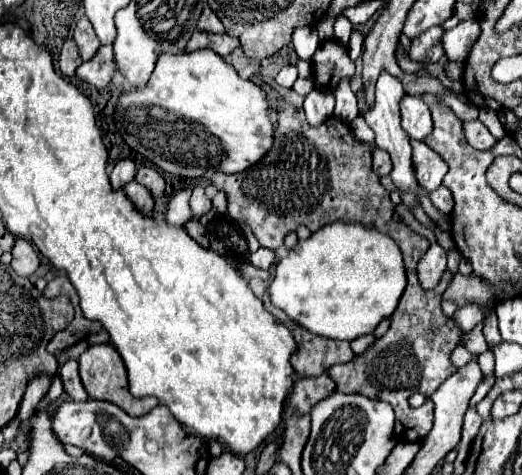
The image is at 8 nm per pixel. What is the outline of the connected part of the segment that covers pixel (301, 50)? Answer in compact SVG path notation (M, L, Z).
M300 27L300 29L296 29L294 35L292 35L292 45L294 45L294 51L296 51L296 55L300 59L310 61L312 53L316 53L316 49L320 45L316 29L314 27Z

